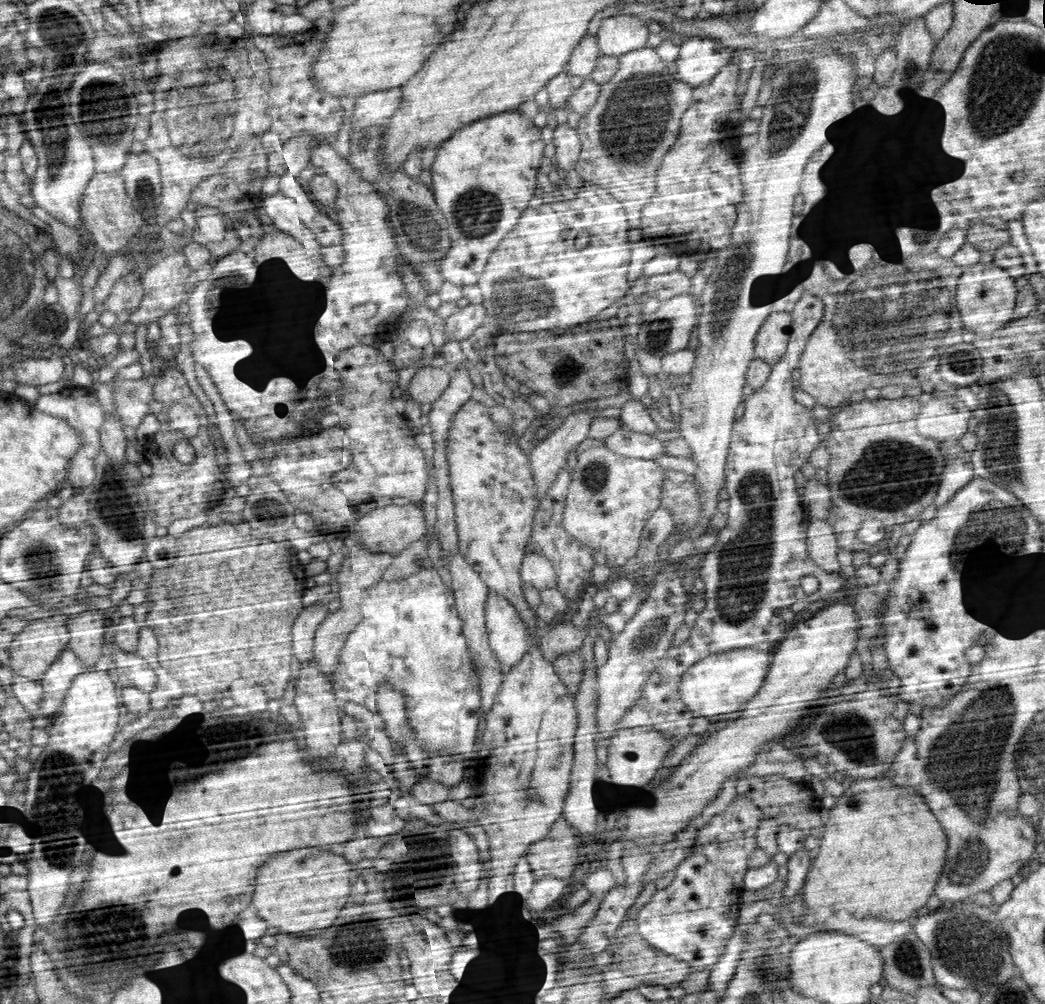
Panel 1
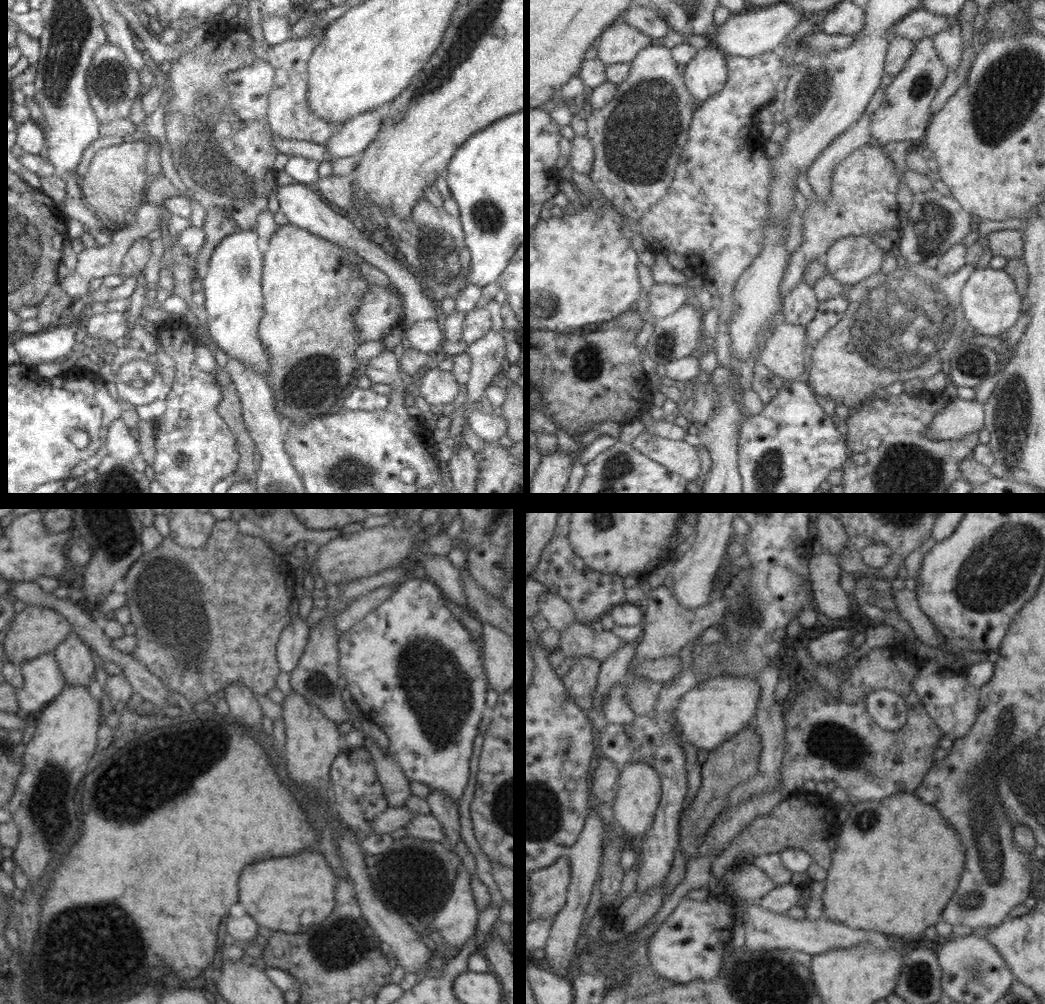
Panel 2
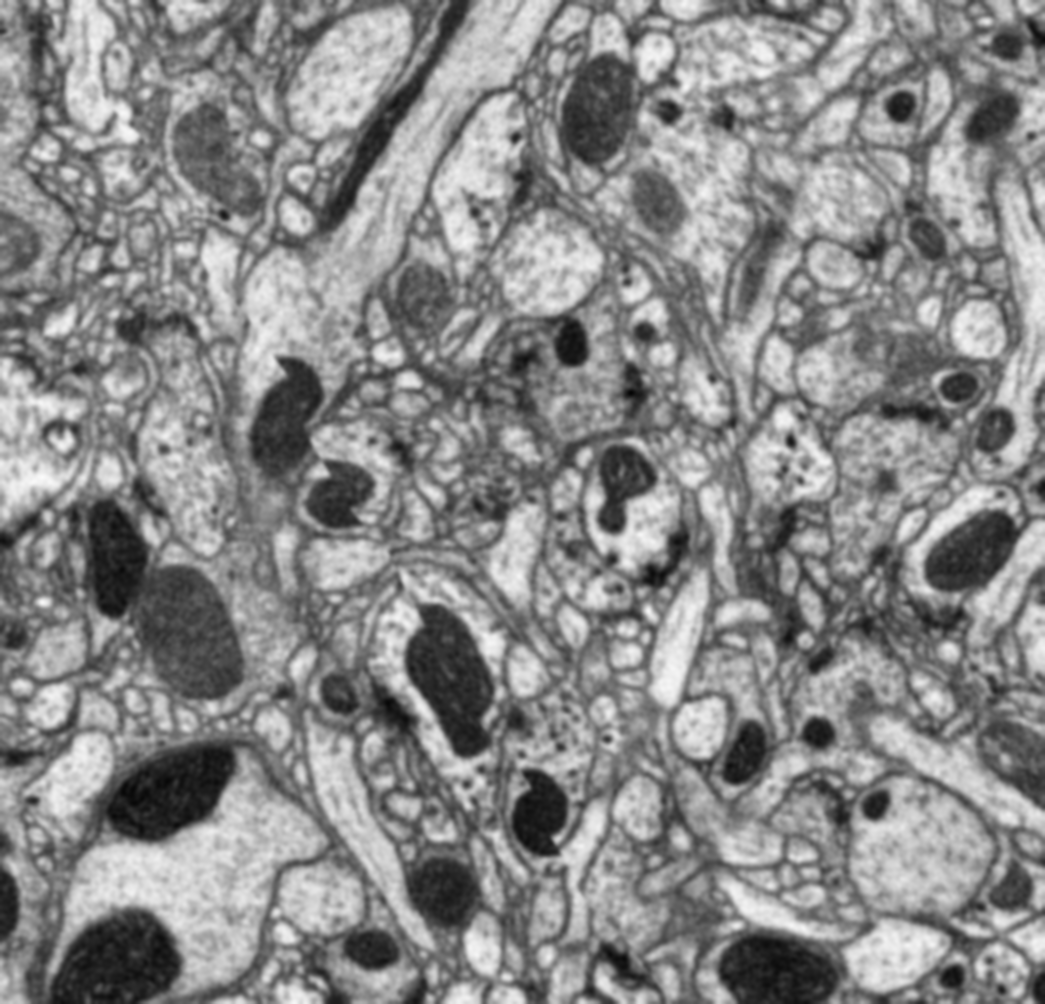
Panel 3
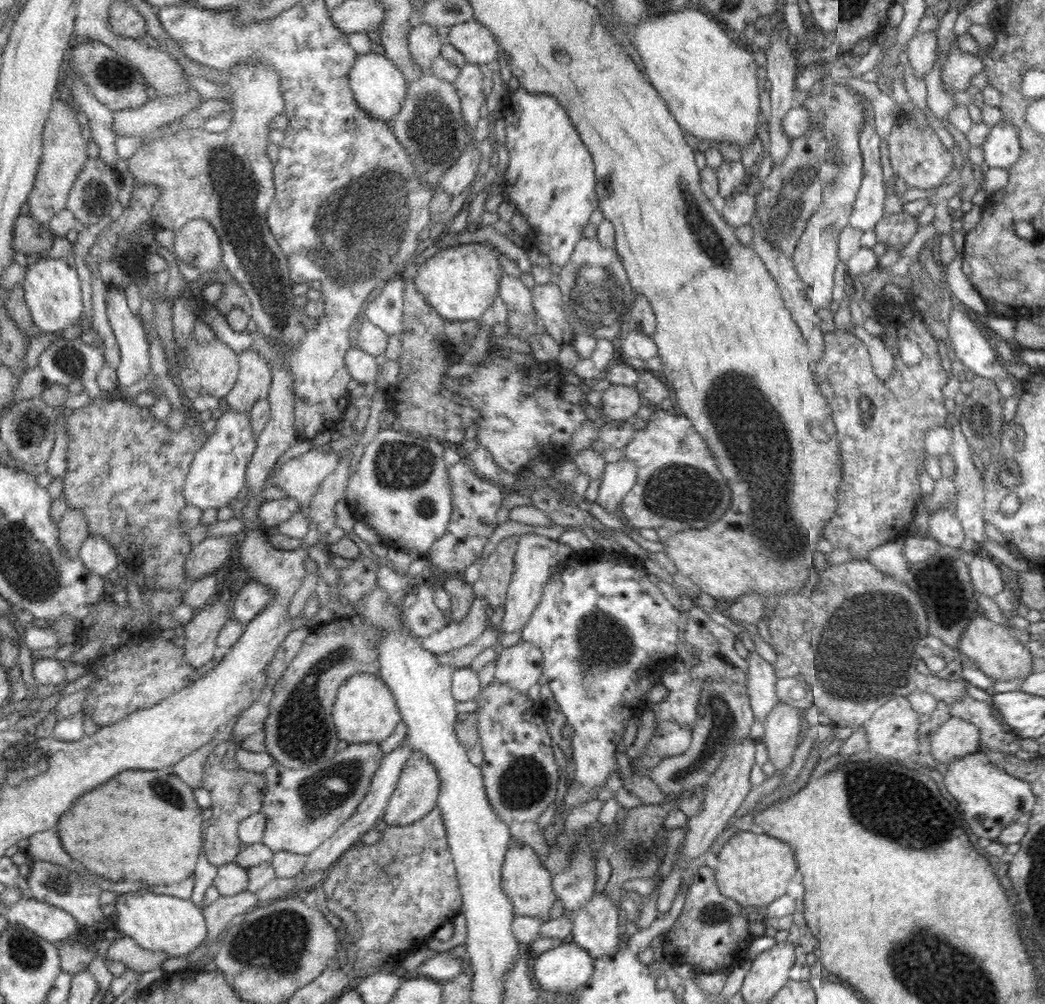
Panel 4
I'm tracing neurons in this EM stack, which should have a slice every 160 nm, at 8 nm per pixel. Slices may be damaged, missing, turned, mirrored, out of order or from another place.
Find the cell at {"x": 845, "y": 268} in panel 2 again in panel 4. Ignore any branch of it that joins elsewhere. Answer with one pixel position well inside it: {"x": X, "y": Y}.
{"x": 196, "y": 244}

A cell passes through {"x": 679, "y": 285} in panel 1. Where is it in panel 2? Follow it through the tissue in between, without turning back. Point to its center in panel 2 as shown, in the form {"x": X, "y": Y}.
{"x": 663, "y": 299}

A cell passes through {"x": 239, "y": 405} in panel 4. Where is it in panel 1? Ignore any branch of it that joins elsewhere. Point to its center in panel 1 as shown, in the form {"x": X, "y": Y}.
{"x": 772, "y": 341}

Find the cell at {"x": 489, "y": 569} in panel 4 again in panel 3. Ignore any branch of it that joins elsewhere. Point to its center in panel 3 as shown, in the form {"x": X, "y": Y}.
{"x": 547, "y": 590}

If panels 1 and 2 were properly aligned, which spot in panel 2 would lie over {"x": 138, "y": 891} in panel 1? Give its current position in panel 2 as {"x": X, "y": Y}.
{"x": 126, "y": 885}

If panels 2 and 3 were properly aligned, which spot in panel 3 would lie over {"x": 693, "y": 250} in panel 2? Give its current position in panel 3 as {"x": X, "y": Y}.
{"x": 659, "y": 223}

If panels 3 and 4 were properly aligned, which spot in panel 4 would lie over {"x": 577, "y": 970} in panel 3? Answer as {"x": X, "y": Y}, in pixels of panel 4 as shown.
{"x": 486, "y": 929}

